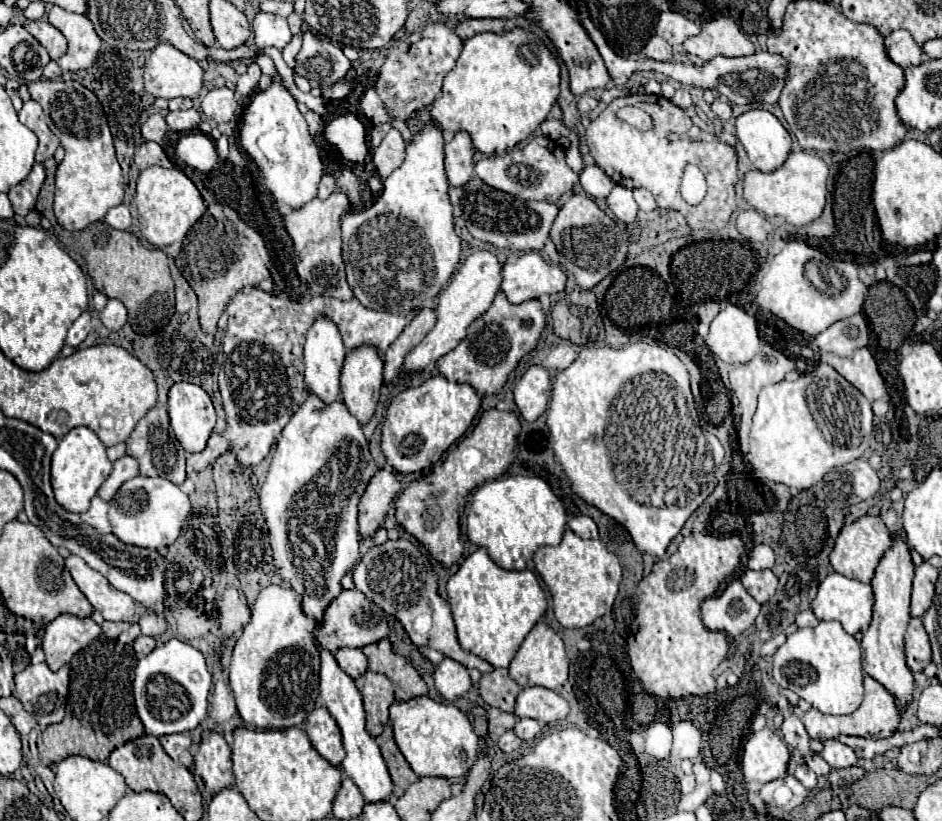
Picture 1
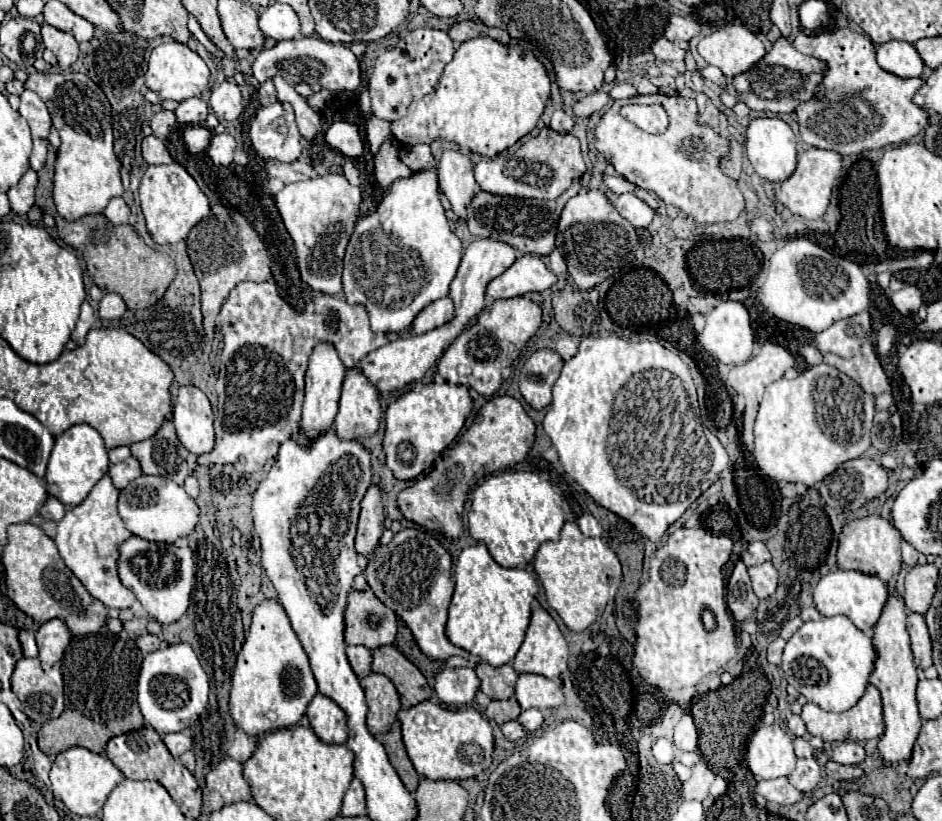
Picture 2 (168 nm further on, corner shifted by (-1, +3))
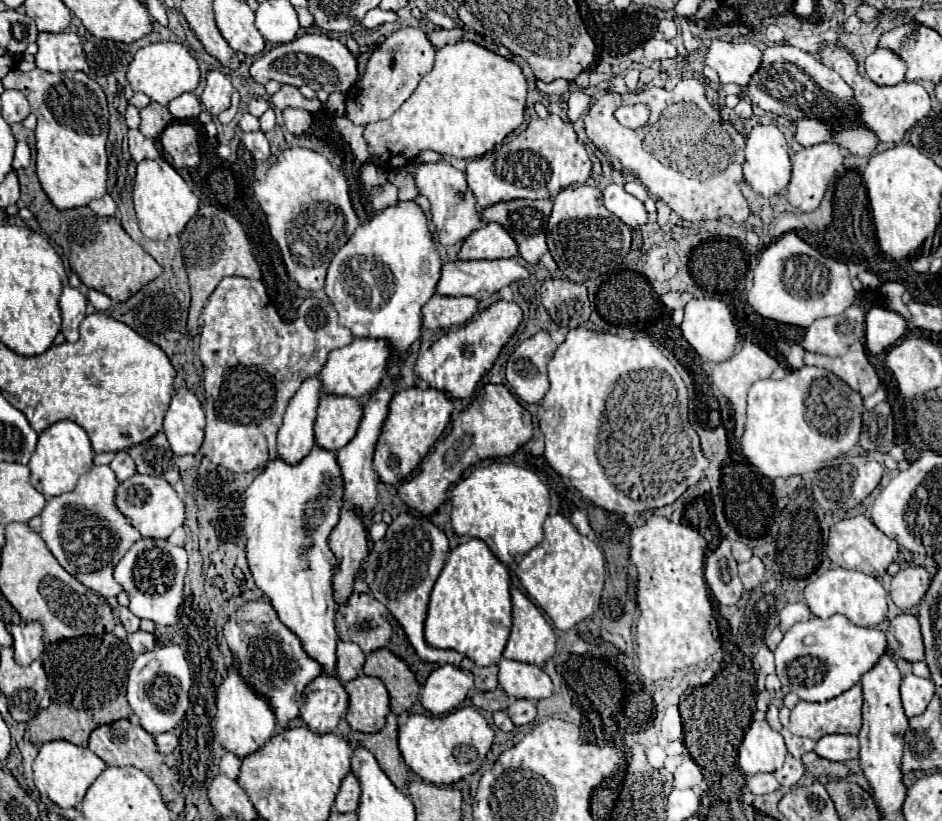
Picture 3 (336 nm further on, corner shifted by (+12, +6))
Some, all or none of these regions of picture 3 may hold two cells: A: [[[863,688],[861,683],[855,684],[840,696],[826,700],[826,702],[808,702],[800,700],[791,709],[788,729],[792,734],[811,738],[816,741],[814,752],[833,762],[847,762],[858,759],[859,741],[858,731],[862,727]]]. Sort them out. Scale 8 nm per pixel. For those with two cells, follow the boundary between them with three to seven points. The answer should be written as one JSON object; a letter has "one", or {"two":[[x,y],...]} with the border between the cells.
{"A":{"two":[[856,736],[852,733],[826,733],[816,741]]}}

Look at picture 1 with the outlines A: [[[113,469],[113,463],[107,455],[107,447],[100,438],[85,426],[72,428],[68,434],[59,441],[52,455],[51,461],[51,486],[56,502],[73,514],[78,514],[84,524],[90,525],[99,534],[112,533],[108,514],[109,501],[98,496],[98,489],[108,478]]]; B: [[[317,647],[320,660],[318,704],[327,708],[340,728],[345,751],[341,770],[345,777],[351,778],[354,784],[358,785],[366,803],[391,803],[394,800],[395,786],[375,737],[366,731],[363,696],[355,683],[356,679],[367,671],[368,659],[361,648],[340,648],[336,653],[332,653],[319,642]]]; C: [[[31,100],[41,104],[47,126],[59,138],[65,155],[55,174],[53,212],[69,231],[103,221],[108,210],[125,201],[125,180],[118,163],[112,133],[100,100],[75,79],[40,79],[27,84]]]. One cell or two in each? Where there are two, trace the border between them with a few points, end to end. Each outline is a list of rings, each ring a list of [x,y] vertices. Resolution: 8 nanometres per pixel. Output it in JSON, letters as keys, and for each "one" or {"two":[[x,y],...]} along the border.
{"A":{"two":[[96,495],[91,498],[86,509],[78,514]]},"B":{"two":[[334,653],[333,655],[337,663],[354,681]]},"C":"one"}

